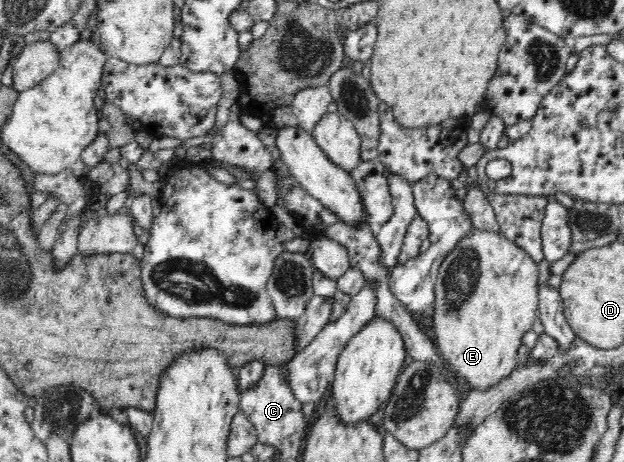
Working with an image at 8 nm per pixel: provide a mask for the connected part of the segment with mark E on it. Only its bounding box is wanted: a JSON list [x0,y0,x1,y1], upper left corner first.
[431,228,539,391]

